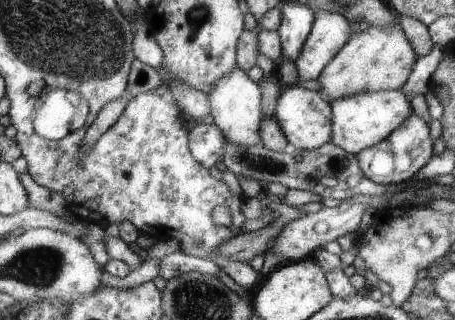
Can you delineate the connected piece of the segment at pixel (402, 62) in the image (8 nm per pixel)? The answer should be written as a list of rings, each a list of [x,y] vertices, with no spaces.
[[[398,23],[393,28],[370,25],[367,30],[354,32],[352,38],[320,74],[320,91],[329,102],[360,95],[363,92],[396,91],[409,80],[419,58],[404,28]]]

